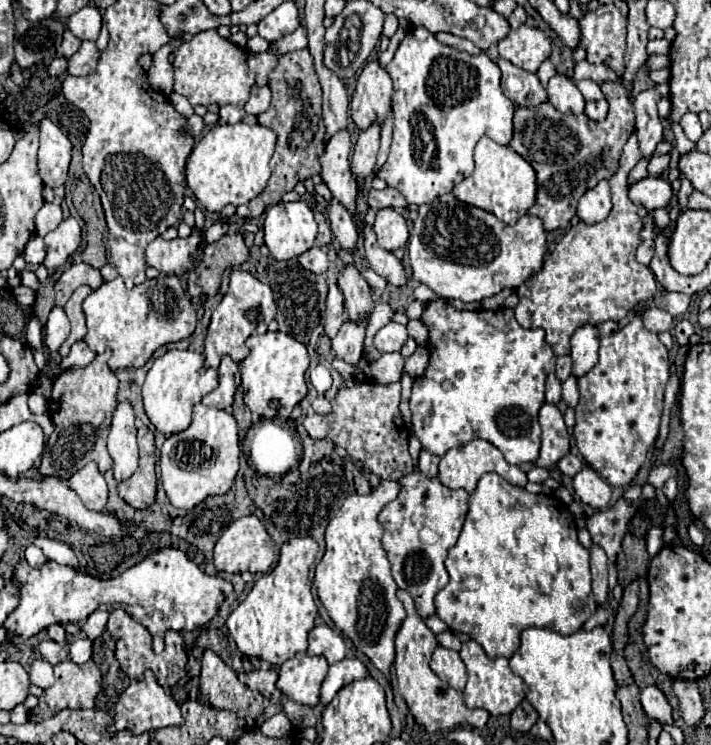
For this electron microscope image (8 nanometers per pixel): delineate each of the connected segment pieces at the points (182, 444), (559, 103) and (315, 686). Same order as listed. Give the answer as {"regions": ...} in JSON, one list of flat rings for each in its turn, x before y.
{"regions":[[[197,404,193,422,187,430,173,434,161,448,161,482,169,502,175,508,191,510,211,494,225,494,239,470,237,420,225,410]],[[557,74,547,84,549,102,563,114,581,114,585,108,585,98,577,90,575,82,569,76]],[[297,654,281,664,277,688,297,704,315,706,319,702,319,686,327,674,323,656]]]}

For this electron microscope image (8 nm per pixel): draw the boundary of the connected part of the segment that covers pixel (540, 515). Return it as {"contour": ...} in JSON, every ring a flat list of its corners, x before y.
{"contour":[[493,472,481,476,475,492,469,496,467,520,457,544,449,550,445,568,449,572,449,584,435,596,437,616,451,630,463,632,479,642,489,658,511,658,525,626,573,634,573,630,579,630,597,610,591,592,589,552,577,540,575,518,569,514,567,504,553,494,531,494]]}

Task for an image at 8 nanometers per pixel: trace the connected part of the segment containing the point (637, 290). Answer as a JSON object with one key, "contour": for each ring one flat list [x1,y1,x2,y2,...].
{"contour":[[633,132,623,148,621,170,609,180,613,192,611,214,593,226,585,226,583,222,575,224,545,258,543,268,515,290,519,296,515,308,517,322,523,328,543,328,545,340,557,356,569,354,569,338,579,326,597,326,605,320,619,322,635,304,651,300,657,290,651,268,635,260,643,220,637,216,637,206,627,198,627,174,639,160,641,152,637,148,637,134]]}

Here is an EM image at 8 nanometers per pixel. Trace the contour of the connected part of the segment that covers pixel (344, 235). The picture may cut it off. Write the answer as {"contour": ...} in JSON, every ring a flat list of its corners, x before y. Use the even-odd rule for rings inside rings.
{"contour":[[337,198,327,200,327,218,329,218,329,224,331,224,333,236,339,240,341,248,355,250,355,246,357,246,355,222,353,222,351,214,347,212,347,208,339,204]]}

